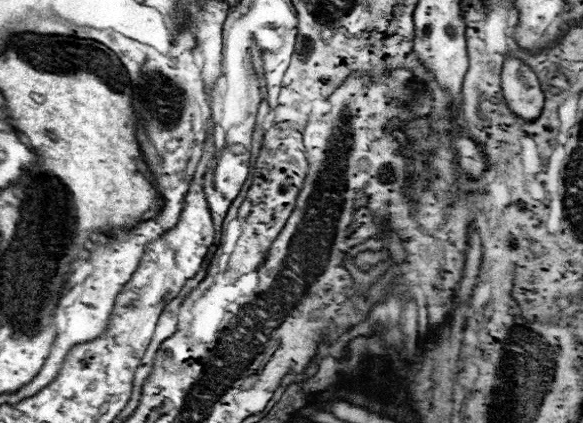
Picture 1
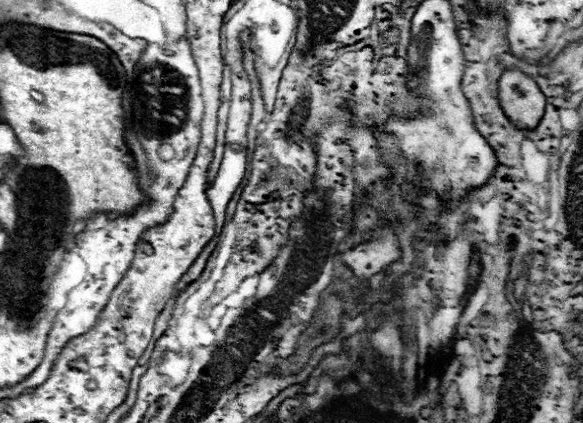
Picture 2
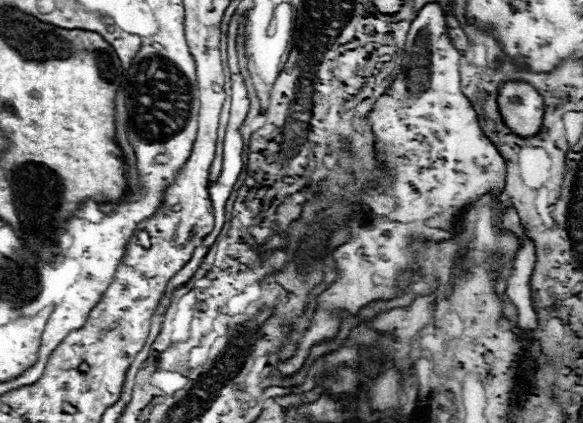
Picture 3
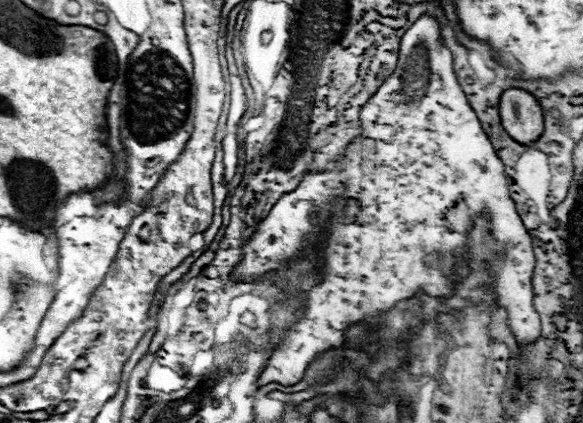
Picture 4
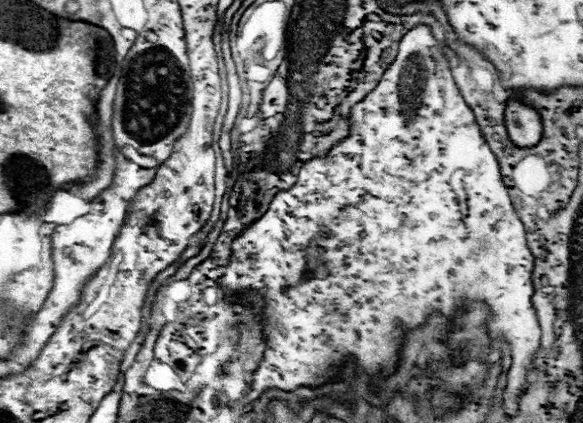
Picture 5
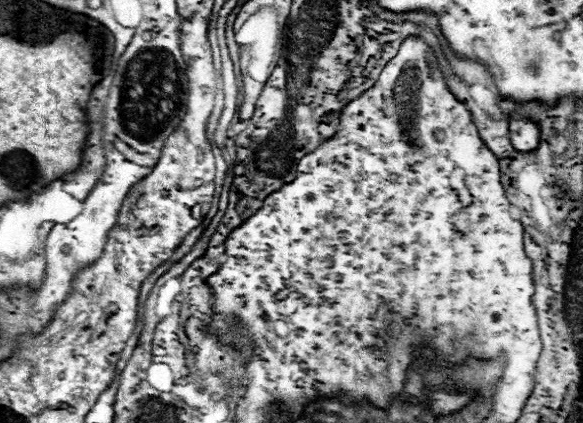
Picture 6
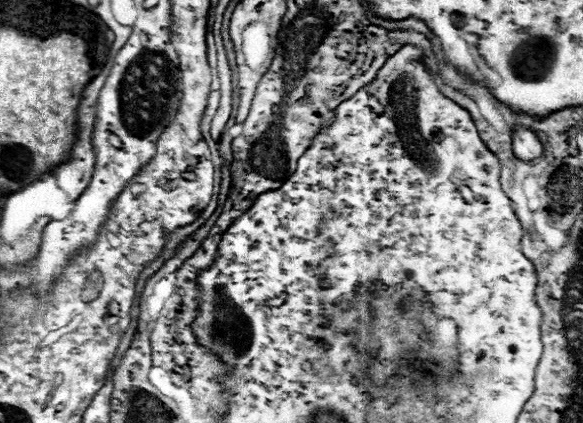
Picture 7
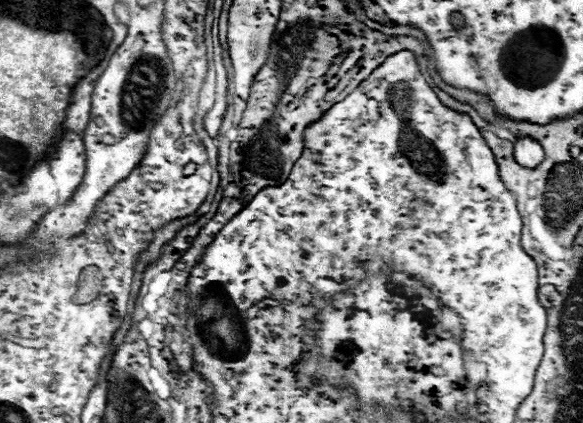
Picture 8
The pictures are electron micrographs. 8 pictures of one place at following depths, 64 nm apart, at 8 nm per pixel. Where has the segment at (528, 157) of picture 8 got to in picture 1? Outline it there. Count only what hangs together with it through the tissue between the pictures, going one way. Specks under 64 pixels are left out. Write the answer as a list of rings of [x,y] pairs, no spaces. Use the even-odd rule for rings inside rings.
[[[508,56],[502,68],[502,94],[514,114],[526,120],[540,116],[544,106],[544,92],[536,72],[522,60]]]

